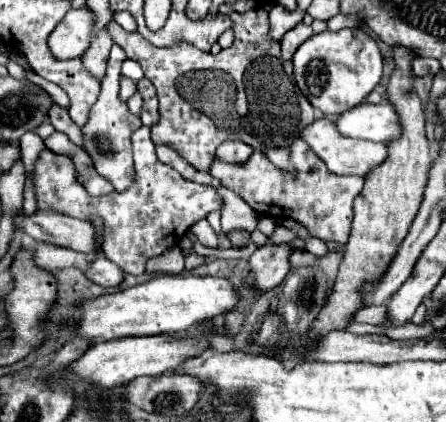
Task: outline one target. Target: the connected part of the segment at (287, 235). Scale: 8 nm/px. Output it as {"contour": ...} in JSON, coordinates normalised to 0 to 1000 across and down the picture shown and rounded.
{"contour":[[[617,536],[617,550],[612,550],[612,559],[603,559],[603,569],[621,573],[621,578],[630,578],[630,573],[657,573],[661,555],[652,545],[635,540],[635,536]]]}

